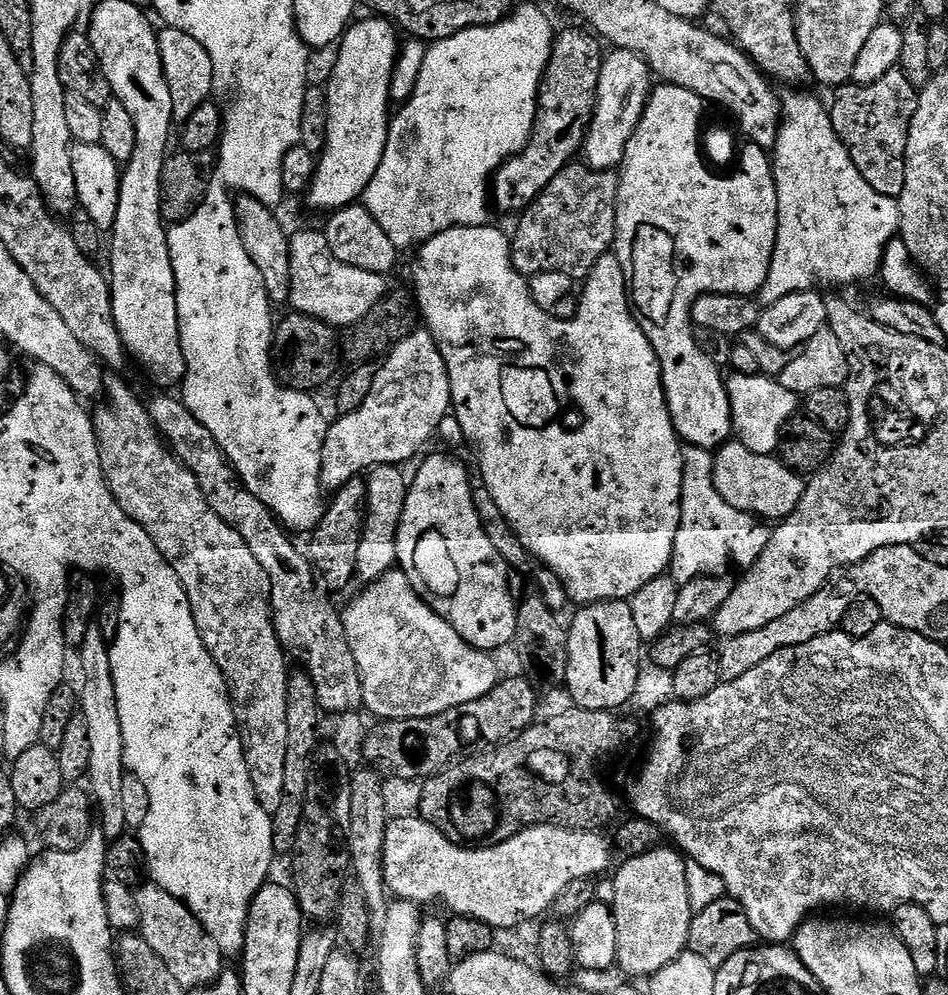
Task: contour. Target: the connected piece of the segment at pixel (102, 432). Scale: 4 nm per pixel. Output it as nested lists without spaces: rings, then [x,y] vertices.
[[[112,374],[105,379],[104,392],[108,396],[108,405],[94,412],[96,445],[100,451],[104,480],[125,514],[145,528],[168,565],[178,574],[188,595],[202,642],[227,681],[228,695],[236,715],[240,741],[244,744],[244,757],[256,797],[269,814],[275,814],[278,806],[282,806],[282,786],[286,786],[286,694],[290,669],[284,661],[286,649],[272,621],[272,587],[266,570],[262,570],[242,534],[218,518],[215,510],[208,505],[196,475],[176,459],[169,445],[156,431],[156,423],[148,413],[148,404],[132,393],[131,386],[120,374]]]

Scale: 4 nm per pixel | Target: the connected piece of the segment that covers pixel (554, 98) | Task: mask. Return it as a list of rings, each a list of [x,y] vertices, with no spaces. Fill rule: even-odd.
[[[572,28],[555,37],[551,62],[540,85],[537,117],[528,145],[519,156],[506,161],[493,177],[492,200],[504,212],[518,214],[529,207],[549,182],[579,155],[594,115],[597,80],[606,57],[604,52],[600,53],[601,41],[582,30]]]

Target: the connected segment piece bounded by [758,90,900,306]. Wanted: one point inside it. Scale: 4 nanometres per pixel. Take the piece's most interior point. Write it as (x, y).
(833, 226)

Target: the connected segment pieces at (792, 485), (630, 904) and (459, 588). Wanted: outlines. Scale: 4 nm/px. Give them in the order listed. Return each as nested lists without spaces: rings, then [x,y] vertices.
[[[721,447],[714,460],[716,488],[723,500],[739,512],[750,512],[760,518],[769,516],[772,522],[785,520],[804,497],[805,477],[786,467],[775,455],[756,456],[749,448],[735,447]]]
[[[661,846],[625,861],[616,872],[616,964],[628,976],[651,978],[685,955],[688,947],[694,913],[687,890],[686,860],[675,847]]]
[[[442,454],[432,455],[424,465],[416,472],[416,477],[411,477],[408,486],[408,497],[405,500],[404,512],[401,514],[399,528],[396,531],[396,564],[399,571],[408,575],[408,581],[414,586],[414,590],[428,605],[438,613],[457,632],[471,648],[477,648],[480,652],[489,654],[495,653],[495,648],[504,648],[513,643],[516,638],[516,609],[518,600],[512,597],[512,584],[508,581],[510,567],[498,550],[494,548],[483,522],[480,521],[479,514],[475,508],[475,498],[473,494],[474,484],[470,482],[467,470],[456,460]]]

